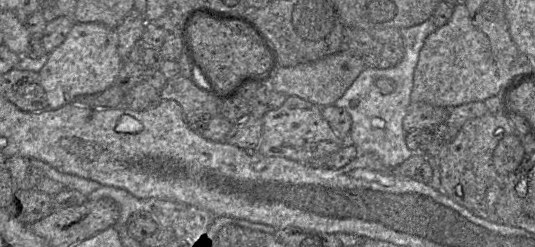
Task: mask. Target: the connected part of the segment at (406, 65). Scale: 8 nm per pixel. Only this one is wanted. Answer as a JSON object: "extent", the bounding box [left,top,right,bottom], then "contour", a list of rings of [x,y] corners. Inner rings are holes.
{"extent":[334,19,437,169],"contour":[[[429,19],[419,25],[398,29],[401,31],[405,48],[405,55],[401,62],[388,69],[366,67],[344,95],[334,103],[336,107],[344,108],[351,116],[348,143],[354,144],[361,153],[376,154],[383,165],[389,169],[400,165],[414,153],[407,147],[405,142],[406,132],[403,129],[403,119],[411,103],[410,95],[419,53],[426,38],[437,27]],[[378,78],[392,79],[395,82],[395,90],[390,94],[383,95],[375,85]]]}

